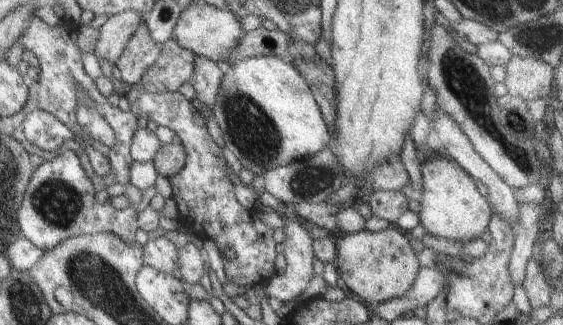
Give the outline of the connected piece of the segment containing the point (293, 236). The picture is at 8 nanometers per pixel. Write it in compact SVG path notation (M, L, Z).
M266 192L258 195L258 197L263 207L268 206L281 217L283 224L280 230L285 236L281 246L286 266L284 266L282 274L274 274L263 283L265 296L276 298L283 303L289 304L301 299L302 291L307 287L308 280L313 276L313 260L315 258L313 257L311 246L314 239L308 227L302 224L301 217L297 217L294 214L296 212L294 212L293 208L290 210L291 206L289 204L283 203Z

